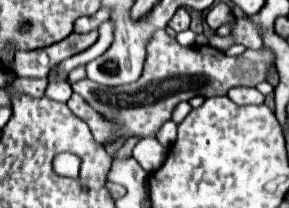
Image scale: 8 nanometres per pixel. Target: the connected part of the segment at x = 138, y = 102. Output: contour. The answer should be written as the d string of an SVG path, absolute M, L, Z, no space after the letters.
M165 30L155 32L151 44L147 46L147 60L143 76L135 84L107 88L95 84L87 78L73 84L73 92L83 96L83 100L99 112L105 120L113 122L117 128L113 136L105 144L113 144L115 140L127 140L131 136L155 136L159 128L171 120L175 106L181 100L191 100L193 96L221 96L227 94L235 86L257 86L265 80L267 66L273 64L273 54L269 48L263 50L245 50L245 54L229 58L223 52L211 46L181 46L175 38L171 38Z

